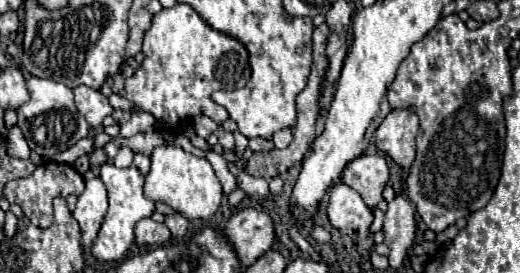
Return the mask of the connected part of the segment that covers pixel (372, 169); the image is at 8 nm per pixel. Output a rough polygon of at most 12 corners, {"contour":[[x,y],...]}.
{"contour":[[382,154],[344,166],[340,182],[376,208],[388,182]]}

